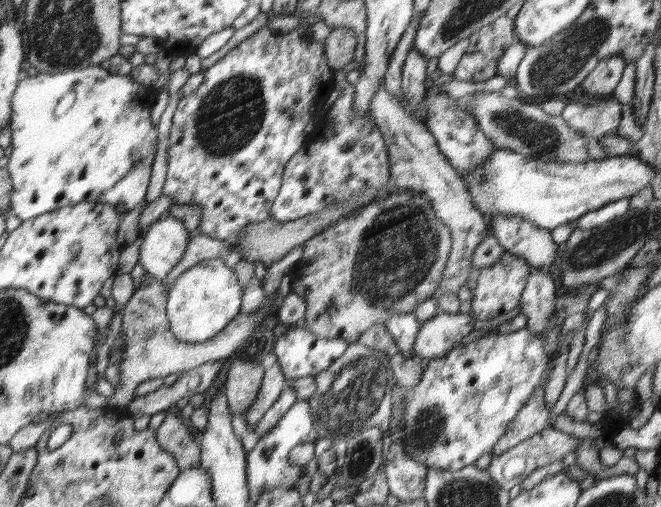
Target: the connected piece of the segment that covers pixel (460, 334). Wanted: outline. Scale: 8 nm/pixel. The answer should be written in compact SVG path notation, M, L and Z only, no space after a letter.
M440 312L434 318L421 323L416 335L413 353L419 358L442 358L456 349L462 339L472 330L476 318L468 313Z

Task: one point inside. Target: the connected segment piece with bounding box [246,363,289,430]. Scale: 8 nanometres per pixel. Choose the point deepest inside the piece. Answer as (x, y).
(274, 381)

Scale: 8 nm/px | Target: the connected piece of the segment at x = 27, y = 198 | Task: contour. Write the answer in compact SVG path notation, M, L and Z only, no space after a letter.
M100 65L69 68L59 74L40 72L24 80L13 99L11 120L15 134L8 167L14 183L14 214L27 221L82 202L124 204L124 213L132 212L147 195L156 154L156 130L144 102L146 90L138 82L114 76Z

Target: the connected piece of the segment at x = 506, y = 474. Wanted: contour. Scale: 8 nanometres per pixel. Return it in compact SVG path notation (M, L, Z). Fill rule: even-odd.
M546 427L542 432L531 436L503 452L500 456L495 456L487 471L490 473L492 480L495 480L500 488L509 491L513 486L518 486L533 470L548 466L558 460L562 460L569 452L575 452L579 445L579 438L574 437L568 433L561 432L554 427Z

